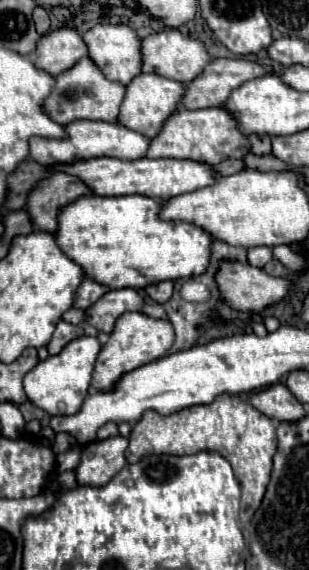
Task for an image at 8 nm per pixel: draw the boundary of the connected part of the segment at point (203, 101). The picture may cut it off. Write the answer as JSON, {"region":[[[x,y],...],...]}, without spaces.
{"region":[[[217,58],[203,70],[201,76],[187,84],[181,106],[189,110],[223,106],[233,90],[253,78],[267,74],[273,74],[271,66],[237,58]]]}

